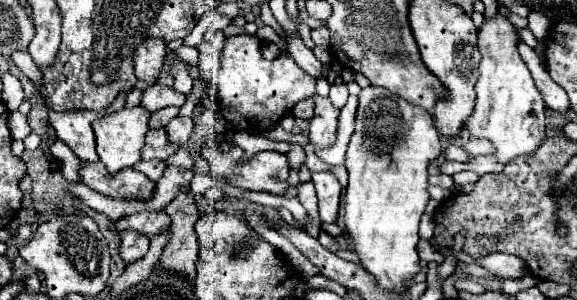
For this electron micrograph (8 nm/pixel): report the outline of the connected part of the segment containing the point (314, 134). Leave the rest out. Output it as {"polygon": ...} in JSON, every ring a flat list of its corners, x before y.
{"polygon":[[319,94,313,96,313,102,315,102,315,116,309,128,309,142,319,148,331,146,335,142,339,108,335,108,329,98,321,98]]}

